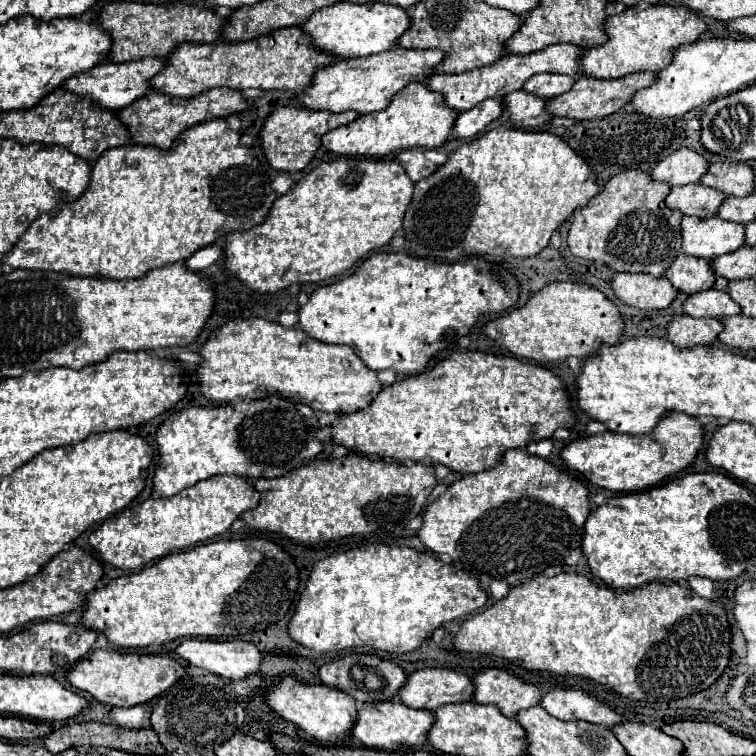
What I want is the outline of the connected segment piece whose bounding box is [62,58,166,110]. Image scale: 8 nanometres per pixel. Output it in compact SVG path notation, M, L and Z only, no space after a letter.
M144 58L144 60L134 60L134 62L122 62L122 64L102 62L88 72L82 72L78 76L68 78L62 88L70 90L78 96L88 96L104 108L122 110L122 108L130 106L134 100L148 94L148 90L152 88L150 80L164 68L164 64L166 64L166 60L162 60L162 58Z

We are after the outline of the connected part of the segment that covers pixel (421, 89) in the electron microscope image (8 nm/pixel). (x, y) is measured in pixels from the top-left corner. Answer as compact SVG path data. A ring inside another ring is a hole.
M408 84L398 96L394 96L392 104L386 110L362 114L348 126L340 126L322 136L322 146L338 156L366 156L366 158L382 158L392 152L408 150L408 148L440 148L450 136L452 126L458 118L458 110L446 106L444 96L440 92L430 90L426 84Z

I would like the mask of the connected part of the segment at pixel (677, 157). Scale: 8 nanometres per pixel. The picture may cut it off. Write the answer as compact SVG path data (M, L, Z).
M680 148L666 156L666 160L658 162L650 176L660 182L668 182L670 186L686 186L698 184L700 178L708 172L708 160L690 148Z

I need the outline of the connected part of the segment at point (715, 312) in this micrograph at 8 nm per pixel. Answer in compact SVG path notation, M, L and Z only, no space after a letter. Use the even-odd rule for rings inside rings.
M714 288L688 296L688 300L684 302L684 310L688 316L694 316L694 318L718 318L720 316L720 320L726 316L742 314L742 308L726 292L718 292Z

